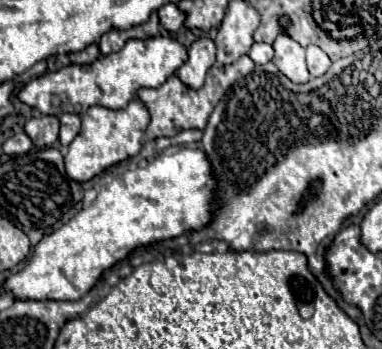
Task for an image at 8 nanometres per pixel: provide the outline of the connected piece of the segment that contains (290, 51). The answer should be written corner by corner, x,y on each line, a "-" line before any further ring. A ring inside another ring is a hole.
281,17
279,25
283,31
273,41
273,49
275,49
273,63
293,83
305,83
305,81
309,81
309,71
305,65
305,49
287,35
287,25
289,25
287,17

